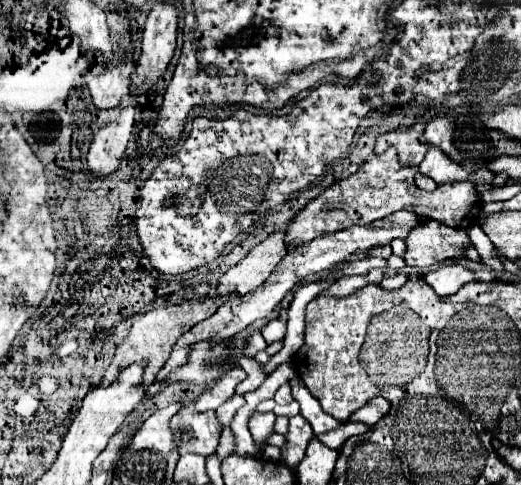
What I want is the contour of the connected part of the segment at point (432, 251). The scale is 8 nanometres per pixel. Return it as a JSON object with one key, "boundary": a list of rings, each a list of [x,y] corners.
{"boundary":[[[429,220],[425,226],[417,226],[407,240],[407,254],[403,256],[407,266],[429,268],[447,260],[465,258],[471,240],[465,230],[449,228]]]}

